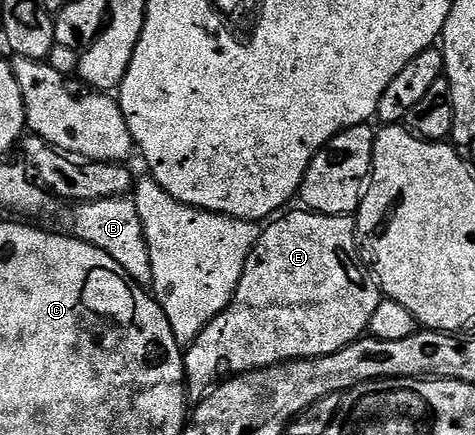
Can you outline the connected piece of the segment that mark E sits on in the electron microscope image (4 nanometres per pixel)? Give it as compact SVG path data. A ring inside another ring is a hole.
M304 208L296 209L290 209L284 216L274 217L262 229L251 256L247 256L247 264L243 268L243 276L235 288L235 296L231 300L231 304L227 304L227 308L223 312L219 312L219 316L215 316L215 320L211 320L211 324L207 324L207 328L203 328L203 332L199 332L199 336L194 342L188 343L184 356L185 380L187 394L190 399L200 400L204 398L212 387L222 381L223 376L246 374L248 370L262 370L268 366L280 366L283 362L295 362L302 358L322 358L328 354L339 352L344 346L350 346L352 342L356 342L368 331L371 316L375 313L375 308L379 308L379 304L383 301L383 295L380 289L371 281L370 275L366 271L366 275L361 271L359 239L354 219L349 216L314 214Z

